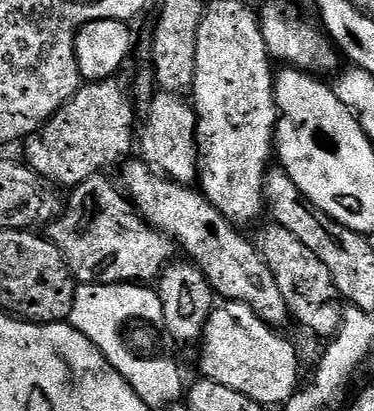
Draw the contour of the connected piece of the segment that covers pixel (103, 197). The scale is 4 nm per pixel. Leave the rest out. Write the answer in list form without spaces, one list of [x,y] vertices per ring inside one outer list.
[[[99,175],[69,190],[62,214],[48,226],[48,236],[60,255],[64,255],[75,282],[83,285],[157,282],[166,266],[175,260],[175,242],[147,223],[129,196],[108,178]]]

